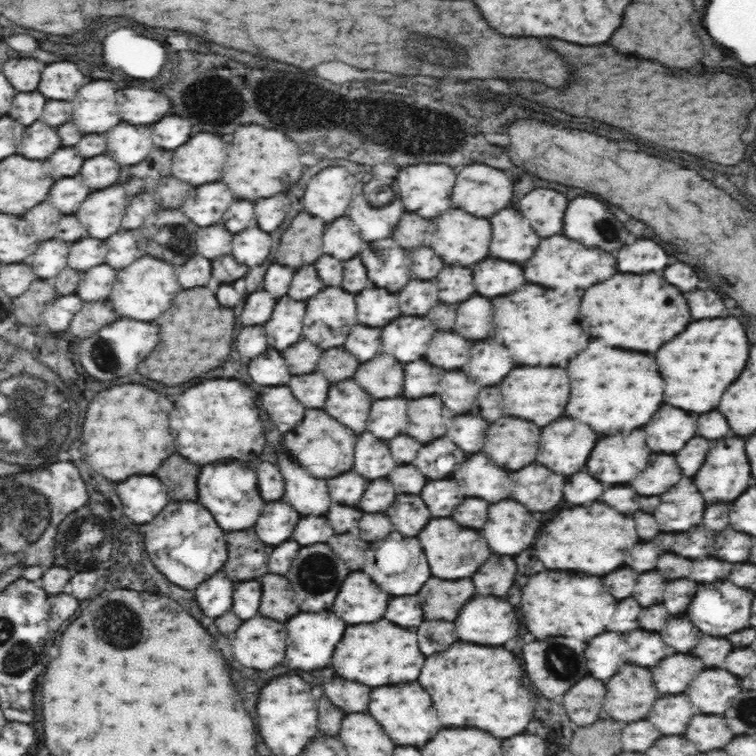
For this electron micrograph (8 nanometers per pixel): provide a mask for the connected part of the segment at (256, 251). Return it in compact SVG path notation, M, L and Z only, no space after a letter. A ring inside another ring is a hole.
M250 228L250 230L244 230L244 232L236 234L232 244L234 244L232 256L240 264L254 266L254 264L260 264L268 256L270 236L262 230L258 230L258 228Z

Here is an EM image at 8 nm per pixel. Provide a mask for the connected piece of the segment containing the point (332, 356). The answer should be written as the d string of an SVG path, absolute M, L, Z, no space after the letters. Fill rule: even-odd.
M342 348L326 350L316 366L316 372L322 372L324 378L328 378L330 382L352 378L356 370L358 370L358 360L348 350Z

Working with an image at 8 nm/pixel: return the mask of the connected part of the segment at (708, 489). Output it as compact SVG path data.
M742 438L716 440L716 444L708 450L706 462L698 470L694 480L696 480L696 486L700 488L706 502L736 500L742 492L746 492L748 486L752 486L752 484L748 484L752 480L752 476L750 476L750 464L748 464L746 452L744 452L744 440Z

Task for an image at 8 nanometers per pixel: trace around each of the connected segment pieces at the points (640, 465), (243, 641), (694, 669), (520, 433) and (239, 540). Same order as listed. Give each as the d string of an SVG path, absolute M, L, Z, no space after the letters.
M634 430L626 442L626 436L608 436L596 444L588 458L586 470L604 484L626 484L634 480L650 460L652 450L646 446L646 436Z
M254 616L246 620L232 640L234 658L256 670L270 670L284 660L286 630L284 624Z
M674 654L660 660L660 664L652 668L652 676L662 694L680 694L704 668L706 666L698 658L688 654Z
M500 418L488 428L484 452L494 460L496 466L508 468L508 470L520 470L536 460L534 452L538 450L538 438L540 438L540 428L534 426L532 422L526 422L520 418Z
M254 530L246 532L228 532L228 562L224 566L224 572L236 582L236 580L254 580L258 576L264 576L266 570L266 554L268 546L264 546Z

